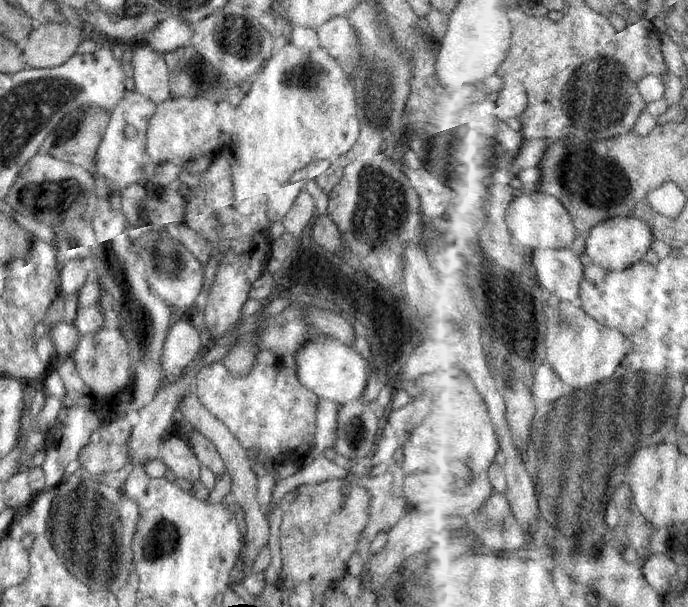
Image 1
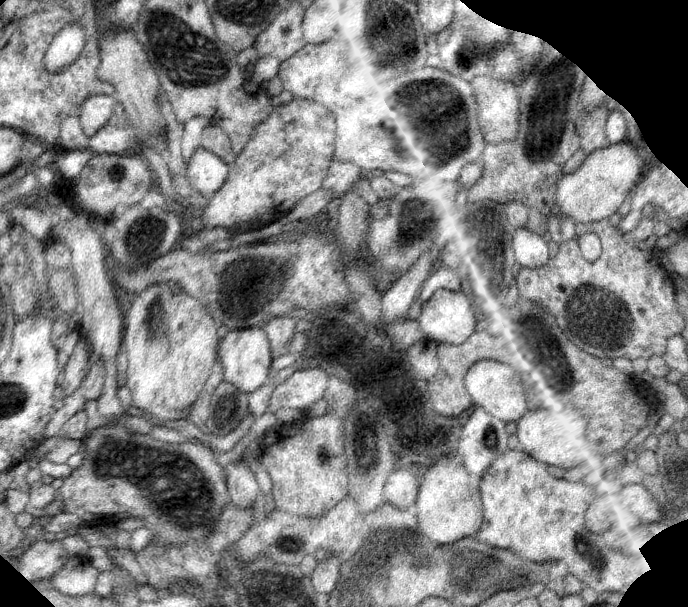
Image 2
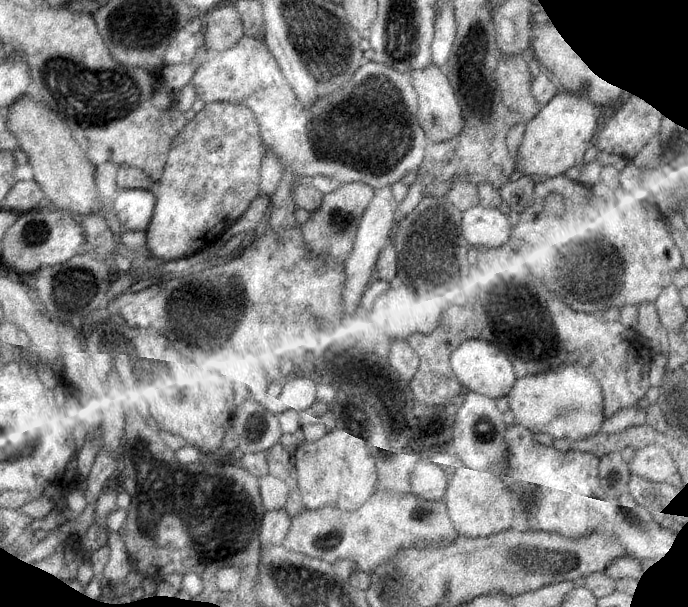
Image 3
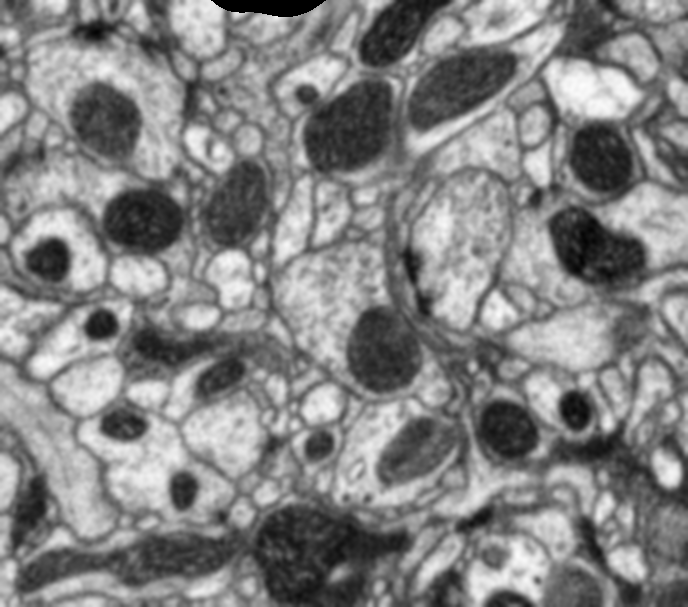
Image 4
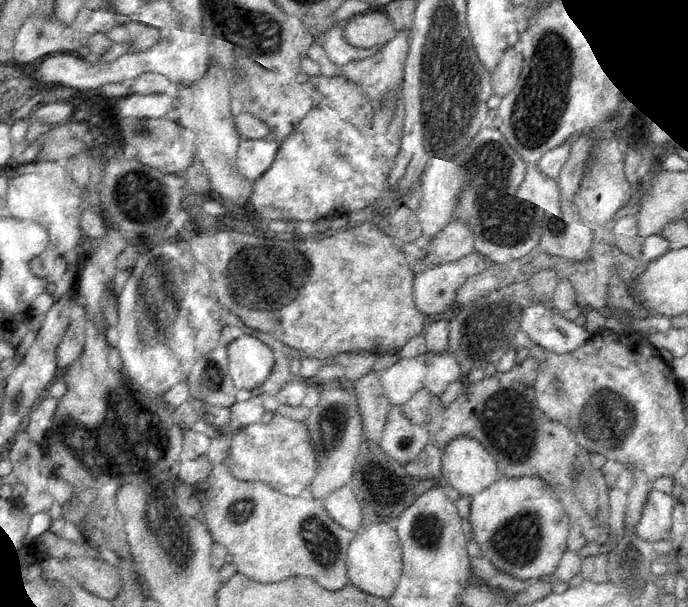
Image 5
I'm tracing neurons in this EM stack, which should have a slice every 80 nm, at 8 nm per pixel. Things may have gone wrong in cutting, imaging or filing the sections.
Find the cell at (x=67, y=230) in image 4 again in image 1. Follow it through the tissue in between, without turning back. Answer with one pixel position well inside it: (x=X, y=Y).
(x=617, y=244)

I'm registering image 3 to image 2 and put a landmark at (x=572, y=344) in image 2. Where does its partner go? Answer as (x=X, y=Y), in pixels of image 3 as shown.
(x=563, y=308)

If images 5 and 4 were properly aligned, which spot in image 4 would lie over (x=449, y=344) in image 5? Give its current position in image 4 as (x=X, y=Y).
(x=244, y=246)

